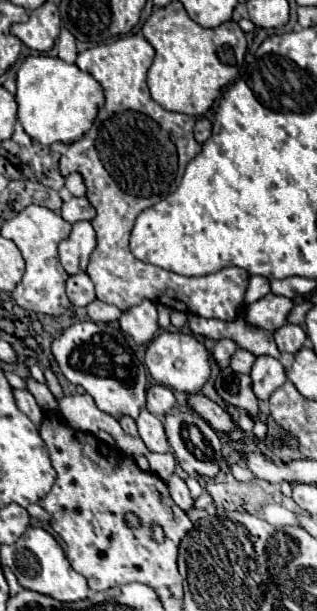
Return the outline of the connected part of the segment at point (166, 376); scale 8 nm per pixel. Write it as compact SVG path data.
M161 331L147 347L145 353L145 365L155 379L155 383L161 383L165 387L171 387L181 393L197 393L205 385L205 381L211 375L209 369L209 353L207 349L189 333L169 333Z

